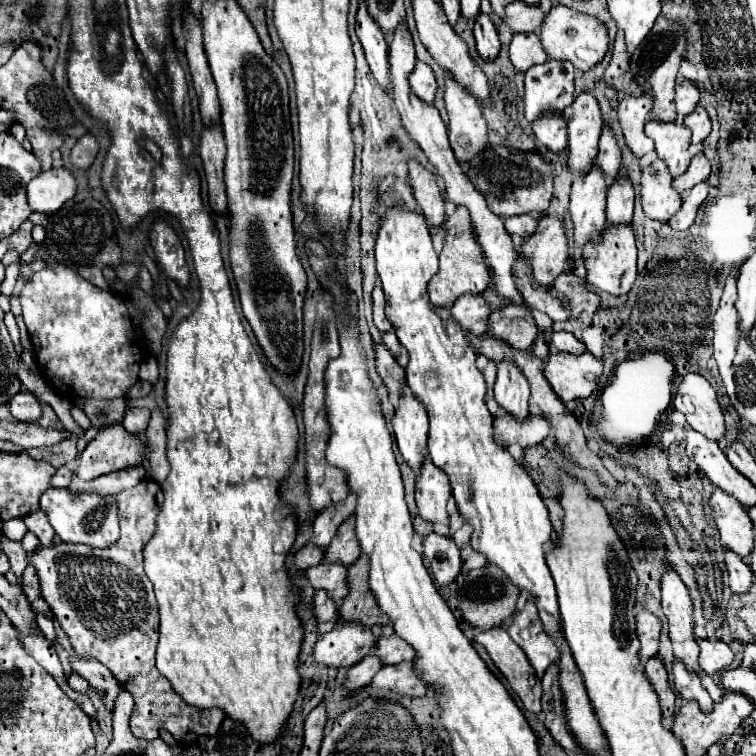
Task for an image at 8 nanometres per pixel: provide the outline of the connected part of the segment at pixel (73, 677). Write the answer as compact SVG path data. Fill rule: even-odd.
M72 671L70 676L68 677L68 685L74 689L74 691L80 691L80 693L86 693L88 689L90 689L90 685L88 685L88 681L86 679L82 679L76 671Z

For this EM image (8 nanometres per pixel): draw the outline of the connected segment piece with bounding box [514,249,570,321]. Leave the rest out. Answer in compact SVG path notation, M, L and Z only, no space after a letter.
M520 249L518 259L514 261L514 281L518 283L518 289L524 297L524 301L542 313L546 313L552 321L566 321L570 319L570 305L562 293L558 293L554 287L542 287L532 271L528 261L522 257Z

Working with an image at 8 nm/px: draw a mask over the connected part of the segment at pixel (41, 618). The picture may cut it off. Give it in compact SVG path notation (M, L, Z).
M38 613L38 623L40 623L40 629L42 629L44 637L46 637L48 641L56 643L56 631L54 631L52 621L50 621L50 619L46 619L46 615L40 615L40 613Z

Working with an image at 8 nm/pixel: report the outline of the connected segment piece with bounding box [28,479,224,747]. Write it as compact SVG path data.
M144 479L140 485L116 495L120 503L122 535L112 547L92 549L60 543L40 547L34 555L28 555L28 561L36 567L42 595L70 637L74 651L78 655L86 655L86 659L98 659L106 665L122 689L132 695L132 735L150 741L160 735L160 729L166 729L180 745L190 747L200 735L216 735L224 713L220 709L188 707L154 665L158 605L152 583L142 567L142 547L150 541L150 535L154 535L154 523L160 511L156 501L158 491L160 485L156 481Z

